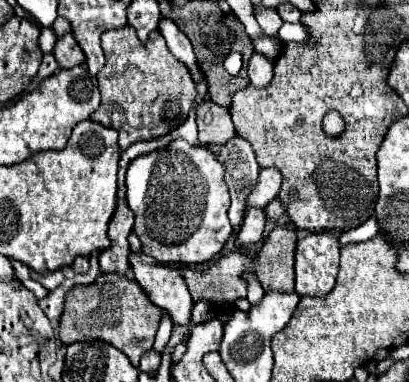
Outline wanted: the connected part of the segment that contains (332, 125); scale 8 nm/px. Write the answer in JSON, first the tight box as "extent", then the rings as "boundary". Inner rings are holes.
{"extent":[324,111,344,137],"boundary":[[[328,111],[324,117],[324,133],[328,137],[340,137],[344,133],[344,119],[338,115],[338,111]]]}

